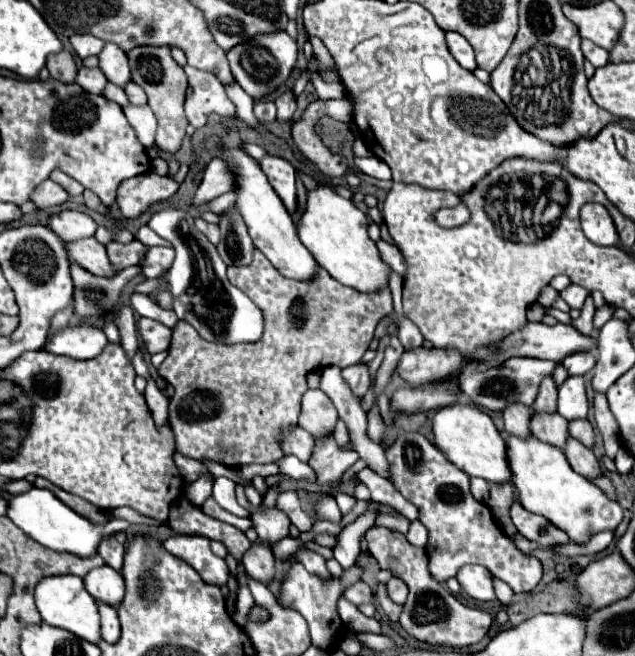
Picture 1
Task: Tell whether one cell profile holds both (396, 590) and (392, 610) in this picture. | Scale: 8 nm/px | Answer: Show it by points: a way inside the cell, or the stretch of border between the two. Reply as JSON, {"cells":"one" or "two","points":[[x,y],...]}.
{"cells":"two","points":[[386,584],[386,591],[388,597],[394,603],[403,606]]}

